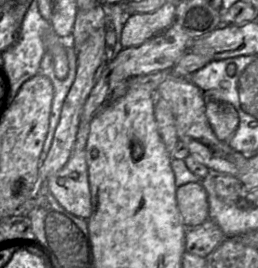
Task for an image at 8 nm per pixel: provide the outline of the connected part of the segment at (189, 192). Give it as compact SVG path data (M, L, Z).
M186 183L176 189L177 206L184 225L197 227L209 219L208 194L199 183Z

